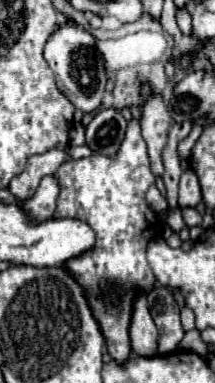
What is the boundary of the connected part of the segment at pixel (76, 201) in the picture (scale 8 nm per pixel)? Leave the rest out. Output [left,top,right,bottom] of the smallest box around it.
[54,119,162,363]

